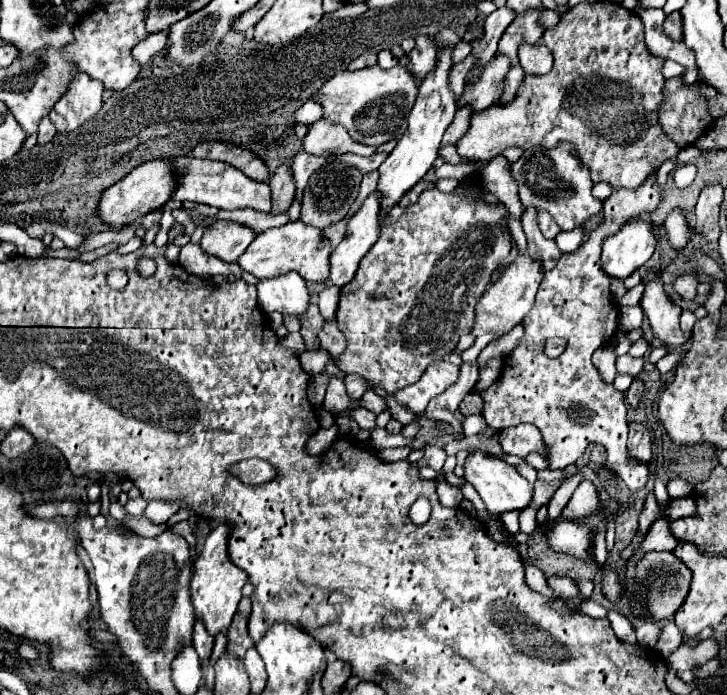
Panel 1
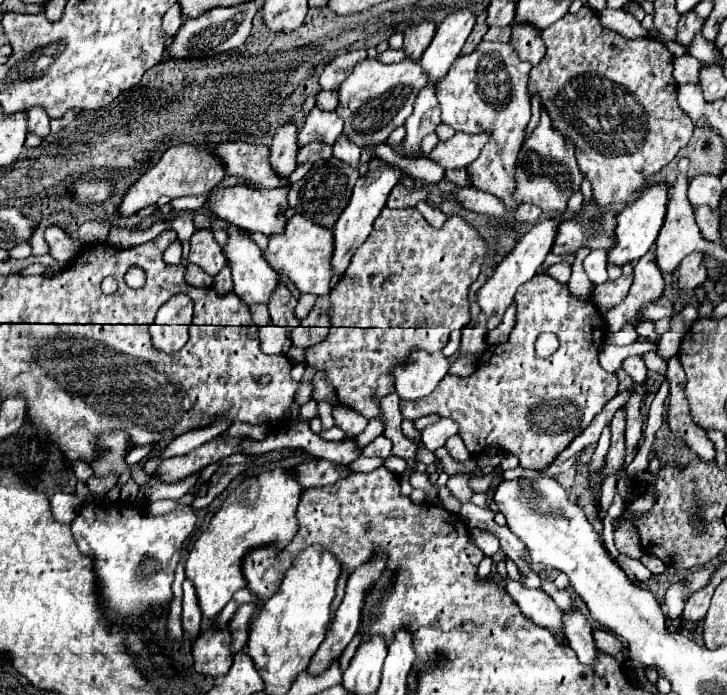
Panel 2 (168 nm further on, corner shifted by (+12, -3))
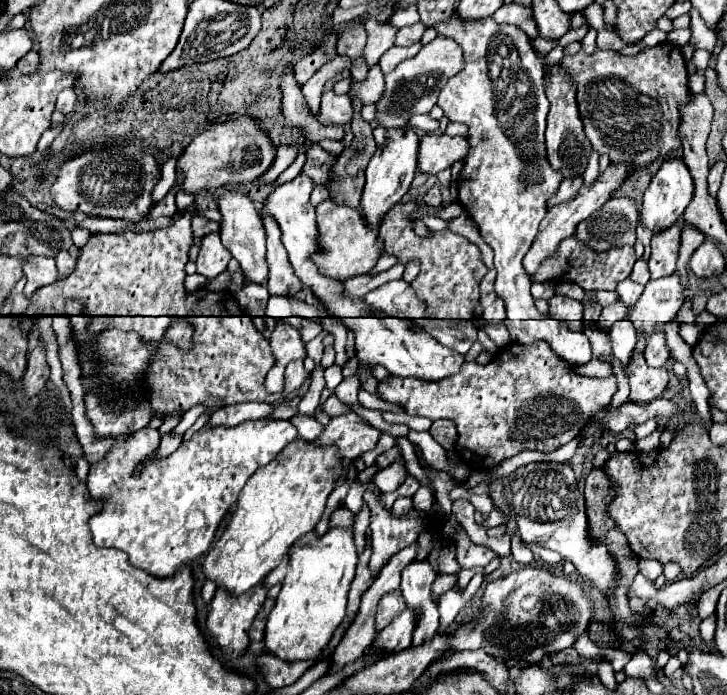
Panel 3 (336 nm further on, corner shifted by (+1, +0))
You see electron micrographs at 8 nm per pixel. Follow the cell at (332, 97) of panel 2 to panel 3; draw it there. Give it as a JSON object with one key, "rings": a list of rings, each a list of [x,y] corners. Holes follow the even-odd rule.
{"rings":[[[375,64],[365,80],[353,80],[349,88],[349,98],[351,100],[361,100],[363,104],[375,104],[379,94],[383,94],[383,72],[379,64]]]}

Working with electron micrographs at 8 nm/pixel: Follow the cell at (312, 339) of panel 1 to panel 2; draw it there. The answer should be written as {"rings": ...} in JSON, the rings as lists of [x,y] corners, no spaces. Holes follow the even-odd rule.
{"rings":[[[280,283],[268,301],[268,311],[270,311],[272,323],[288,327],[288,329],[300,325],[300,321],[294,317],[296,303],[298,301],[292,297],[292,293],[286,289],[286,285]]]}

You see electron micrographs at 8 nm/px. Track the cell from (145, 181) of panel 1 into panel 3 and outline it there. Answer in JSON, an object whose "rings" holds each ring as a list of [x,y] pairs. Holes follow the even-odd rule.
{"rings":[[[249,116],[215,124],[195,136],[177,158],[177,172],[183,174],[179,190],[195,196],[201,190],[215,190],[219,186],[253,182],[271,166],[275,158],[273,148],[275,146],[269,142],[265,132]]]}

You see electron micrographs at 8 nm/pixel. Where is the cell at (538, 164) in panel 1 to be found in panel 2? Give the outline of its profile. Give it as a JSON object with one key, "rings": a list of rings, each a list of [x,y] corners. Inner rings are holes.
{"rings":[[[542,107],[540,123],[532,131],[532,135],[526,139],[520,151],[518,165],[516,165],[516,183],[518,183],[514,193],[516,201],[538,205],[544,211],[562,213],[566,209],[568,199],[572,197],[574,191],[580,189],[580,183],[584,179],[578,169],[574,149],[576,145],[570,139],[564,139],[564,135],[552,127],[548,111]]]}

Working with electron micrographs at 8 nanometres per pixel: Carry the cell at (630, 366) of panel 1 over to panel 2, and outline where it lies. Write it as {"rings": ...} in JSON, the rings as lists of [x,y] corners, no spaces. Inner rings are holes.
{"rings":[[[642,355],[628,357],[628,359],[622,363],[622,369],[624,369],[624,371],[630,375],[630,379],[632,379],[632,381],[636,381],[636,383],[642,383],[642,381],[646,379],[646,373],[648,373],[648,369],[646,369],[646,365],[644,365]]]}

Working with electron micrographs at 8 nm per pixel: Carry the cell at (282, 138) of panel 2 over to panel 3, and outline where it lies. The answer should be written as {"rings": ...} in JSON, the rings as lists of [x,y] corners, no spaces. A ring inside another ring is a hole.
{"rings":[[[293,72],[283,74],[281,90],[283,90],[283,110],[281,112],[283,112],[287,128],[297,130],[309,142],[321,142],[325,138],[331,138],[331,140],[343,138],[343,128],[321,126],[317,122],[317,118],[311,114],[311,110],[305,102],[305,96],[303,96],[301,86],[297,84]]]}

